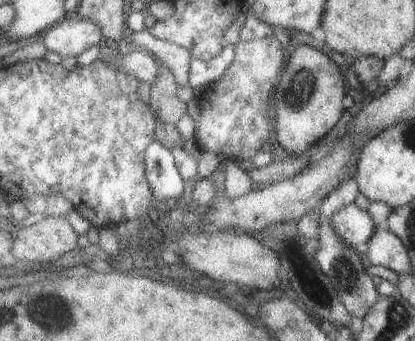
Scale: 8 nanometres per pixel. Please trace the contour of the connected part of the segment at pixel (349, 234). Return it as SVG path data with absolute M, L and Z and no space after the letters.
M348 204L330 217L330 227L344 243L361 249L366 244L366 239L372 237L377 225L374 225L366 210L358 209L354 204Z

